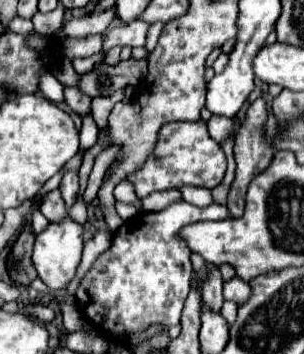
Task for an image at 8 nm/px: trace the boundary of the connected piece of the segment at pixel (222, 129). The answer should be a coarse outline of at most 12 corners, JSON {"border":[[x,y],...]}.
{"border":[[212,114],[208,130],[216,142],[232,132],[232,118]]}

